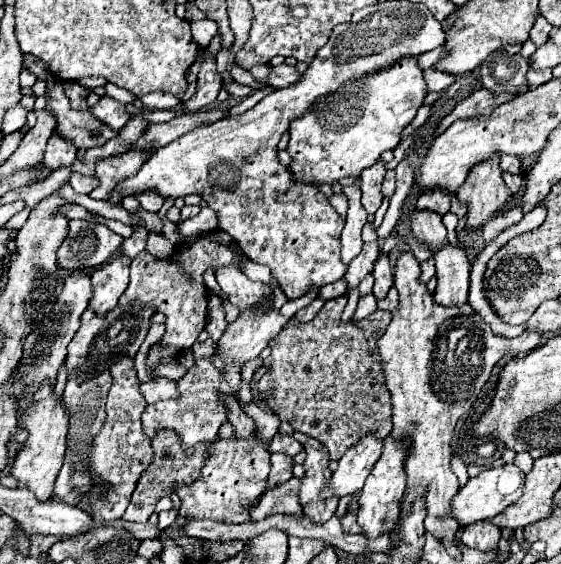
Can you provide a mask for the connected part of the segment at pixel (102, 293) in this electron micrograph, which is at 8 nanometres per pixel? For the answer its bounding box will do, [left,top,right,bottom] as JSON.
[89,255,131,315]

